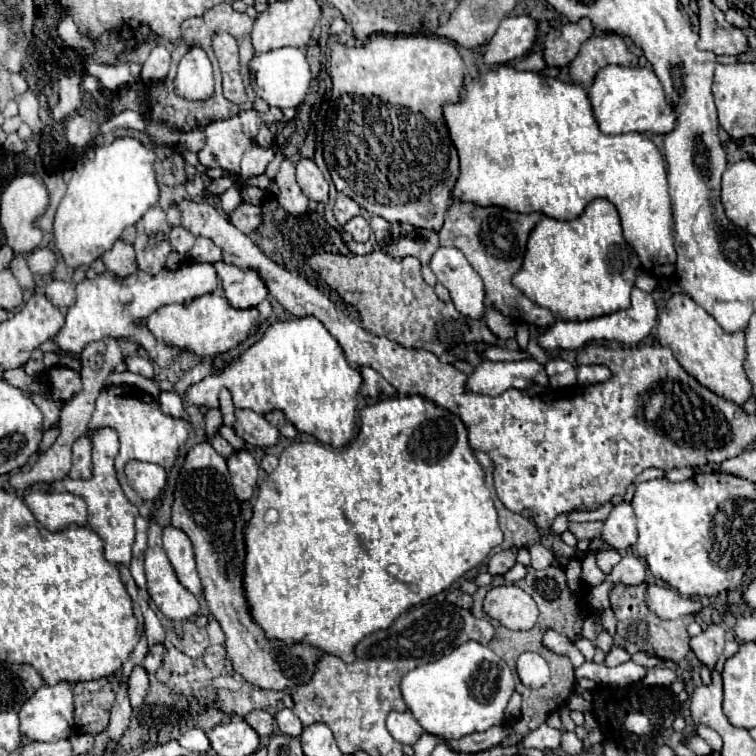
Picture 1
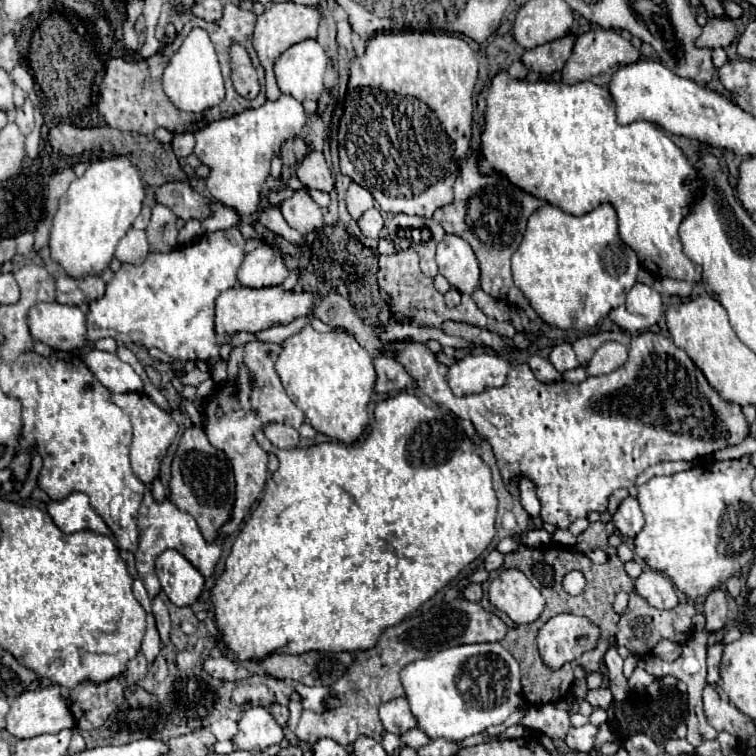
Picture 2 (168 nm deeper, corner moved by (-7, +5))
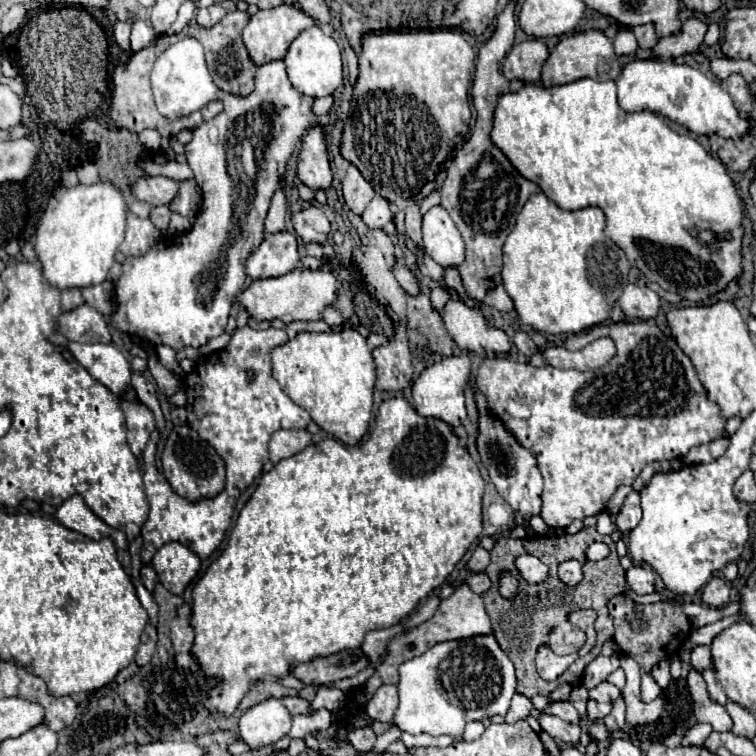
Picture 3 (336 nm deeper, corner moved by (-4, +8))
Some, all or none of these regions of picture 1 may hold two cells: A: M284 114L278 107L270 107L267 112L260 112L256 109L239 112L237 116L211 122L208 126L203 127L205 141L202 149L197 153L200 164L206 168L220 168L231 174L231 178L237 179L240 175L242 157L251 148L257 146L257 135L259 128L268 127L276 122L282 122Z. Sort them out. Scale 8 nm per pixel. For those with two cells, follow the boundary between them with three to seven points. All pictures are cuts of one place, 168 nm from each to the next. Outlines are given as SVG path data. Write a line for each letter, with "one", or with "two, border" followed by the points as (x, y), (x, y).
A: one

